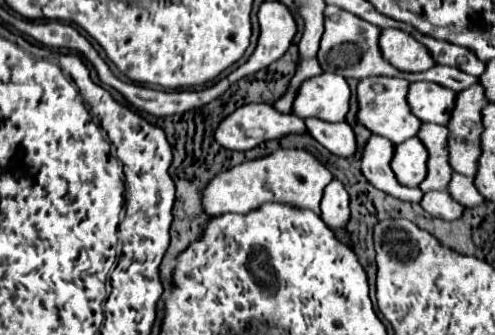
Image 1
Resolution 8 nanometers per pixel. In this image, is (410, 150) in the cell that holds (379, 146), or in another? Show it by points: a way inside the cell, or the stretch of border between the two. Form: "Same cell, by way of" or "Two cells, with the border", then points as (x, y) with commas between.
Two cells, with the border (395, 145), (394, 159), (391, 163), (391, 167), (394, 171), (394, 174), (396, 175), (396, 178), (404, 186), (418, 187)

